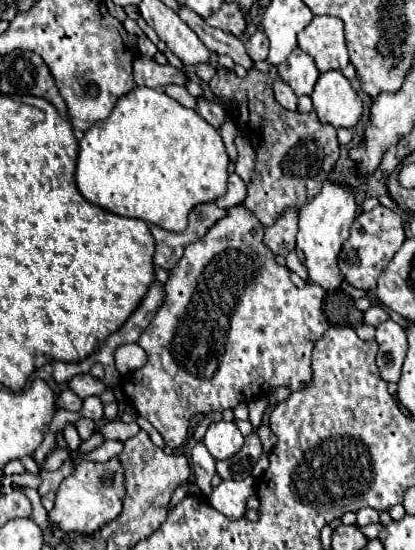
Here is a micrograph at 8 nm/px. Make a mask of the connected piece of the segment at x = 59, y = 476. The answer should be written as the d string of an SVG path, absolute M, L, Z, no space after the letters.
M71 458L65 460L63 466L61 466L59 470L55 470L55 472L45 472L45 470L41 472L43 482L41 482L41 486L39 486L39 496L41 496L41 500L43 500L45 510L51 510L51 508L53 508L53 500L55 500L55 494L57 494L57 490L59 490L59 484L61 484L71 472L75 472L75 466L73 466Z

